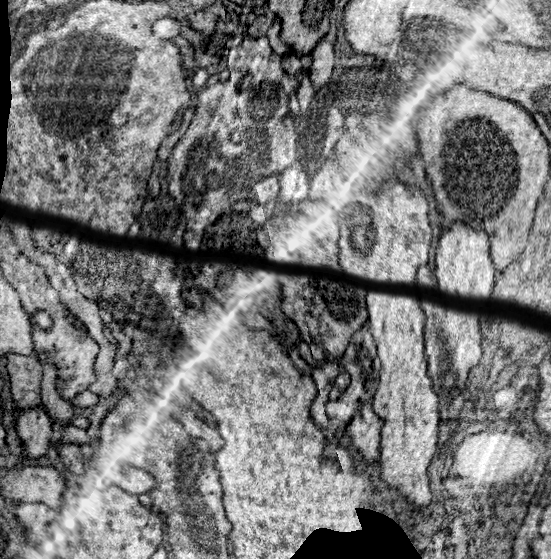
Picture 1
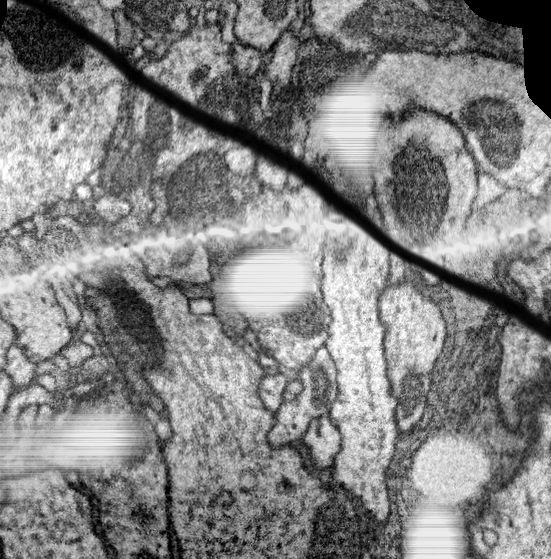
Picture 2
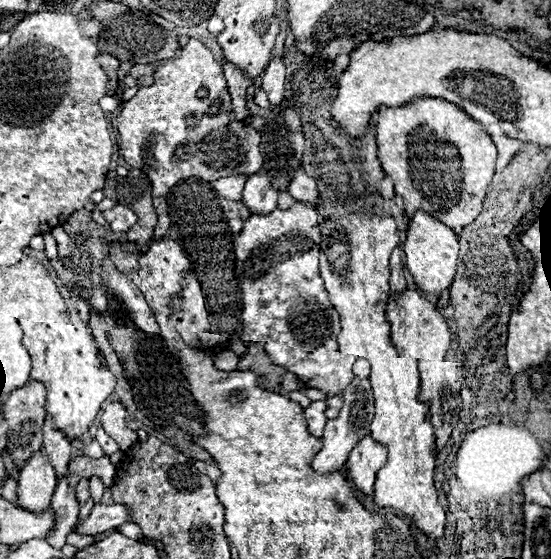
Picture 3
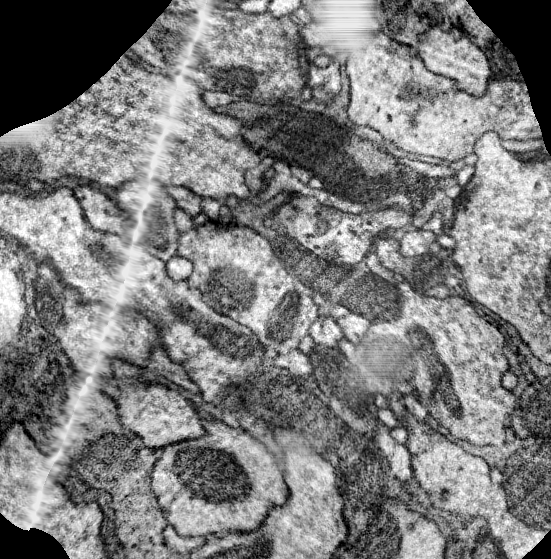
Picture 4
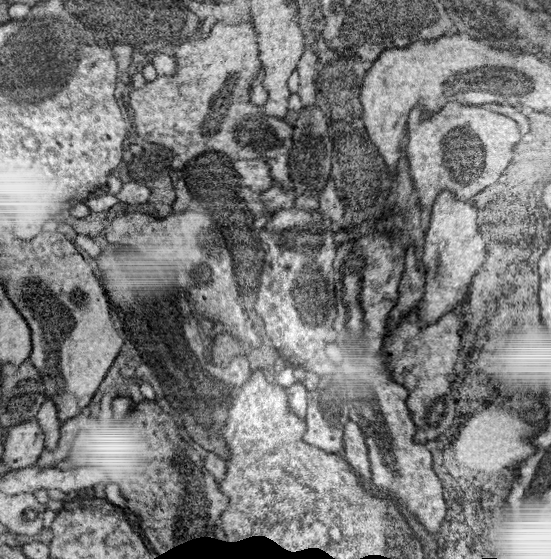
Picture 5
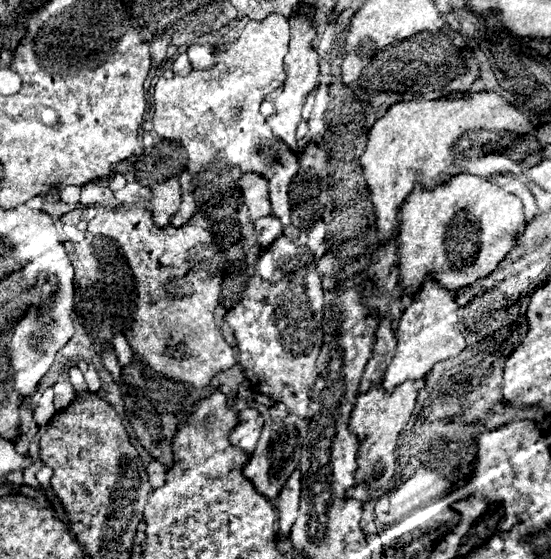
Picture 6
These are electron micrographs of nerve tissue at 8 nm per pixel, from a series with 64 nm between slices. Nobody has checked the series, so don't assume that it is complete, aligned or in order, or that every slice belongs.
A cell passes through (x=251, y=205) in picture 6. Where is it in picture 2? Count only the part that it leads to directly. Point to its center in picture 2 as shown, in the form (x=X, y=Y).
(x=244, y=160)

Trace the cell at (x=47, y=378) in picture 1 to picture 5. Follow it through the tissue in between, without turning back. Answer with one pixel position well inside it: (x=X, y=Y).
(x=47, y=416)

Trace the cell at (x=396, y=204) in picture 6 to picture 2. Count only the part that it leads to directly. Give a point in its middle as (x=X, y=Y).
(x=519, y=134)

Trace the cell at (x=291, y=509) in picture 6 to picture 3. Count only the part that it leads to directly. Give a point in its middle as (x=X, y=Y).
(x=367, y=458)

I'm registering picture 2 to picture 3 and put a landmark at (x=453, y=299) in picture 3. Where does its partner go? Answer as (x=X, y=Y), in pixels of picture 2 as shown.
(x=448, y=297)

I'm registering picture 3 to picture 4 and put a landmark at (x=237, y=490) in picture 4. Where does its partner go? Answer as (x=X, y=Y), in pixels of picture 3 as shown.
(x=427, y=145)

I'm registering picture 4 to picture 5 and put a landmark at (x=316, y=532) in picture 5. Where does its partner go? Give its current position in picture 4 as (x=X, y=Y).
(x=79, y=108)

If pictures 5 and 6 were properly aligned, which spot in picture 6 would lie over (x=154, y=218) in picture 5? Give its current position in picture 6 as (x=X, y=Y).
(x=149, y=224)

